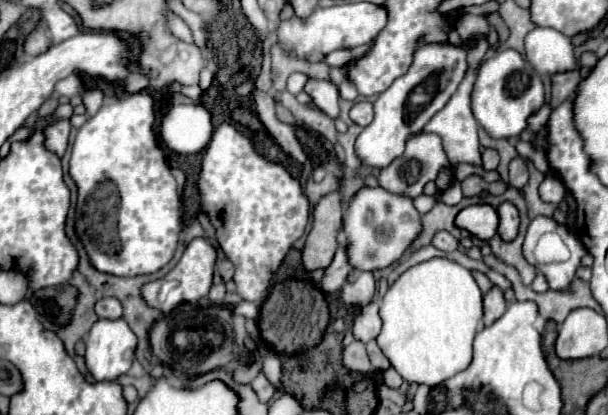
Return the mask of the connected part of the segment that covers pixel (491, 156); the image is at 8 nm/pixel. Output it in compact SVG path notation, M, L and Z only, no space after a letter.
M487 148L482 153L482 168L486 171L496 170L500 162L499 154L492 148Z

